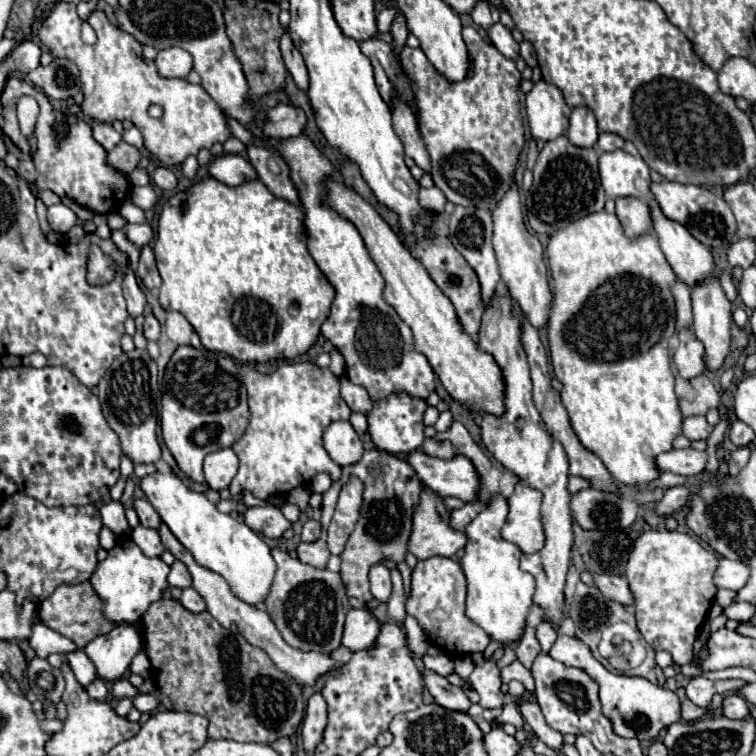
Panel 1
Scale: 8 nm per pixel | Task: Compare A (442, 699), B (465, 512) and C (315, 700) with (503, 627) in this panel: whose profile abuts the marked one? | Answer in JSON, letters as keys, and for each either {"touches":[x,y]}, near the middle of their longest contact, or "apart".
{"A":"apart","B":{"touches":[474,517]},"C":"apart"}

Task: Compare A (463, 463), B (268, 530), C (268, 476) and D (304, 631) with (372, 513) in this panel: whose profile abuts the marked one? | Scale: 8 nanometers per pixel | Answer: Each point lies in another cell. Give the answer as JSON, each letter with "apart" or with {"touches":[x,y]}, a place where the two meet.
{"A":{"touches":[414,471]},"B":"apart","C":{"touches":[339,476]},"D":{"touches":[309,563]}}

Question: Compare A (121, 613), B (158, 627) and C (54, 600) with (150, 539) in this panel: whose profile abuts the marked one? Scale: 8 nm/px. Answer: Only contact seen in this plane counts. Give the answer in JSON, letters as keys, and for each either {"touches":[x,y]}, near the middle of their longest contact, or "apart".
{"A":{"touches":[141,549]},"B":"apart","C":"apart"}

